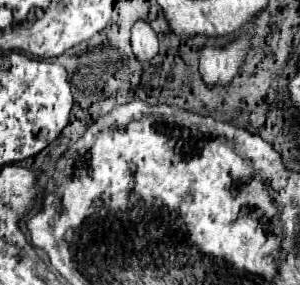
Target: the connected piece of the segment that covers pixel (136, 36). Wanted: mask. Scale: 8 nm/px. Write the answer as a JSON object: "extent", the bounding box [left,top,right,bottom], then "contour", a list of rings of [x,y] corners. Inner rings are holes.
{"extent":[131,20,159,60],"contour":[[[137,20],[133,24],[133,28],[131,28],[131,46],[133,46],[133,54],[139,60],[151,60],[151,56],[157,54],[157,50],[159,50],[157,34],[145,20]]]}

